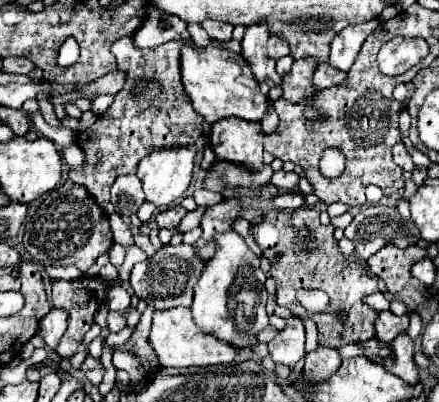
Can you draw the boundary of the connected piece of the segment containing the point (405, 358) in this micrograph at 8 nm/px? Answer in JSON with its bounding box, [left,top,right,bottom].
[383,333,419,385]

